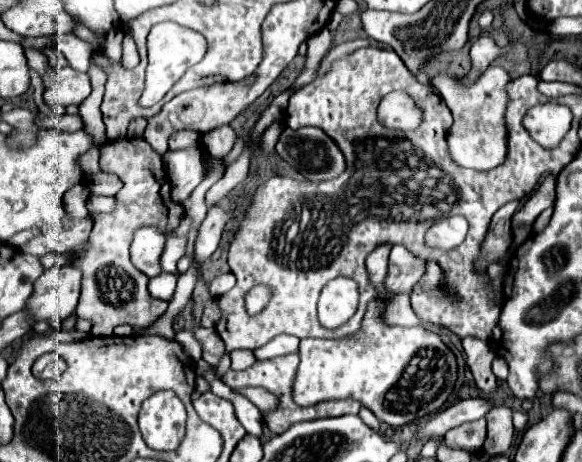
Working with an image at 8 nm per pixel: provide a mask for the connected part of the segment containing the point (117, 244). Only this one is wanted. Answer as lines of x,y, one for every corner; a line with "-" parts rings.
127,137
127,139
107,141
105,145
101,145
99,151
101,151
101,159
99,159
101,171
115,173
123,181
123,187
115,195
115,199
117,199
115,209
111,213
99,213
97,215
95,227
93,227
91,237
89,237
89,247
83,249
75,257
75,261
73,261
73,265
79,267
81,273
83,273
83,279
81,279
81,297
79,297
79,305
75,309
75,315
81,317
81,319
91,321
91,325
93,325
91,333
93,335
97,335
97,337
109,337
109,335
113,335
113,329
117,325
129,323
135,329
143,329
143,327
149,327
159,315
165,313
167,303
161,301
161,299
153,299
149,295
149,291
147,291
149,277
145,277
145,273
141,273
137,267
133,267
133,263
129,259
129,245
133,241
133,231
139,229
139,227
153,225
155,229
161,229
161,233
169,235
169,231
173,231
179,225
179,221
185,217
185,209
181,205
177,205
175,201
171,201
169,195
165,193
167,177
163,173
161,155
155,153
145,139
129,139

